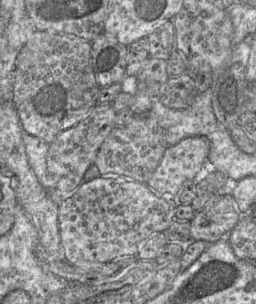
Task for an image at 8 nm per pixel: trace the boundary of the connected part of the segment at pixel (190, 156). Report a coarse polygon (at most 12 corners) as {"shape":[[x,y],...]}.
{"shape":[[205,136],[168,146],[146,184],[176,198],[206,171]]}

